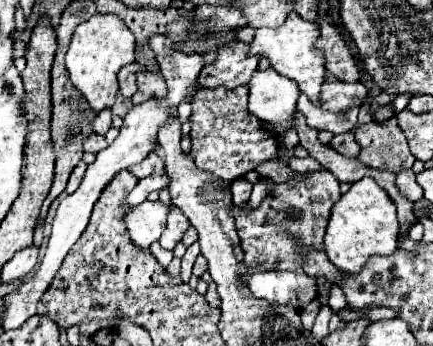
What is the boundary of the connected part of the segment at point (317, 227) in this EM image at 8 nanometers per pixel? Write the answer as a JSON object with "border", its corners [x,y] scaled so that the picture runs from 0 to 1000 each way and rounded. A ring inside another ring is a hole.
{"border":[[[753,488],[670,512],[656,529],[633,535],[633,546],[605,575],[596,604],[536,592],[536,627],[545,639],[545,668],[554,685],[554,714],[564,725],[564,760],[573,783],[554,801],[554,818],[573,818],[591,772],[624,783],[697,786],[700,737],[711,720],[748,720],[744,685],[758,650],[762,604],[785,575],[785,529]]]}

